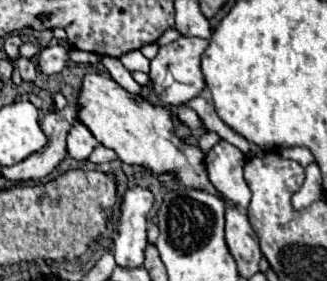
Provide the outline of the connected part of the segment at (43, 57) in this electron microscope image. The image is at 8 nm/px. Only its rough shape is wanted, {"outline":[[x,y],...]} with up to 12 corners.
{"outline":[[50,45],[38,53],[44,75],[60,73],[66,67],[64,45]]}

